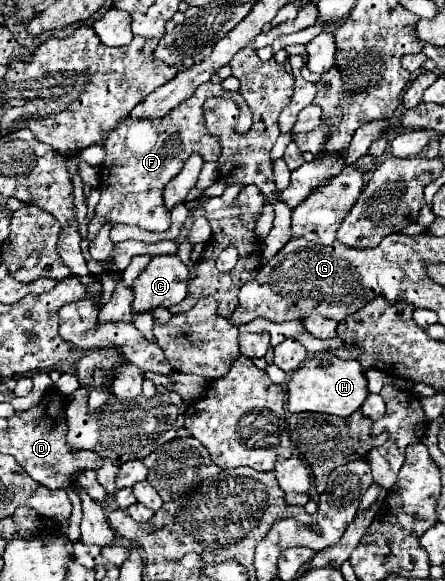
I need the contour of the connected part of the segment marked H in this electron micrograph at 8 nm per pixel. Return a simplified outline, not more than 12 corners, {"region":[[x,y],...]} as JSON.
{"region":[[330,351],[288,383],[290,413],[352,415],[368,397],[360,363]]}

